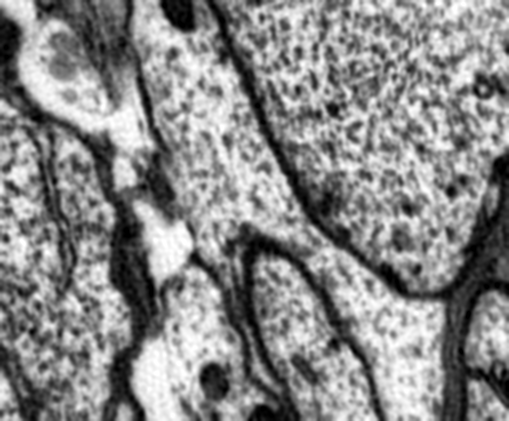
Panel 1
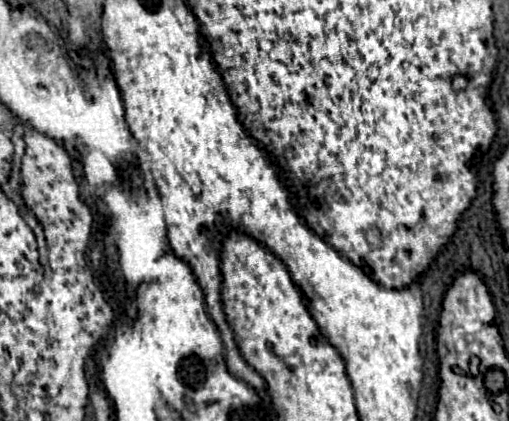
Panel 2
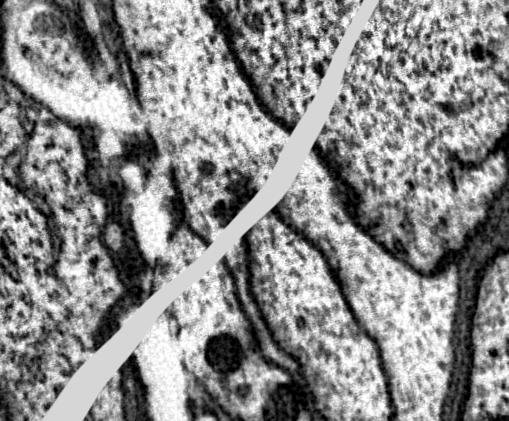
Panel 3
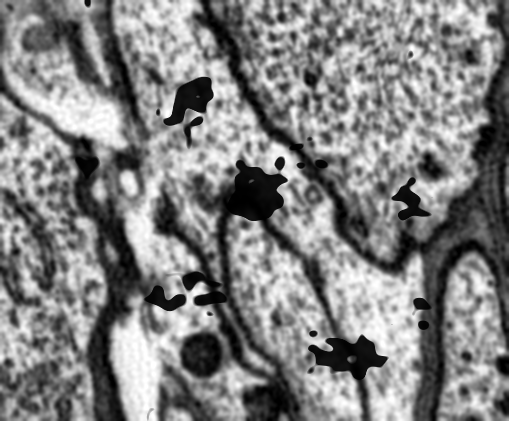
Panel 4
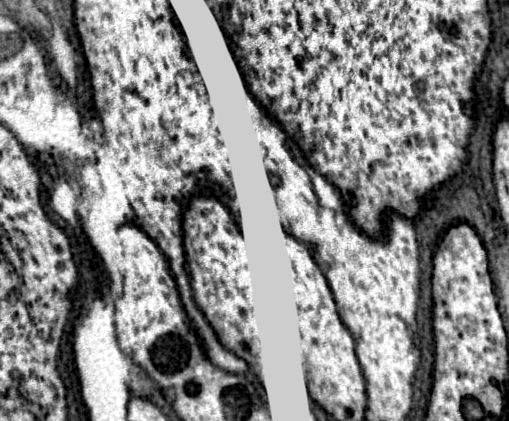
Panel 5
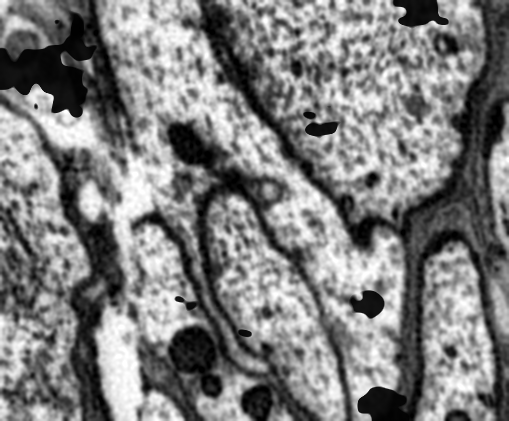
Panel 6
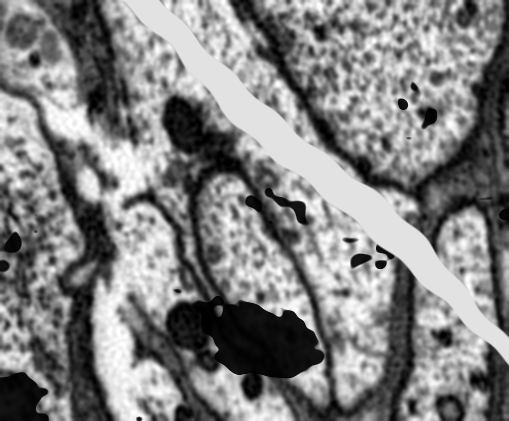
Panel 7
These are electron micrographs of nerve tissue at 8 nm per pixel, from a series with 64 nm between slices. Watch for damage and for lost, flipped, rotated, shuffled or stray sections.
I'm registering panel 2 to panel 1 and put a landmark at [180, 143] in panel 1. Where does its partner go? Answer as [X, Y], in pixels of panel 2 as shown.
[156, 140]

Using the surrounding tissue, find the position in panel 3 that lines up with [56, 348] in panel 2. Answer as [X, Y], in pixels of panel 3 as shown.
[71, 325]

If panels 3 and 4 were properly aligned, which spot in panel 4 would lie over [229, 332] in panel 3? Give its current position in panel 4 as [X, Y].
[208, 336]

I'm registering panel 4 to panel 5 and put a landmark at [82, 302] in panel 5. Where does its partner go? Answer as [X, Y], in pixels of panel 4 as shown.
[110, 298]

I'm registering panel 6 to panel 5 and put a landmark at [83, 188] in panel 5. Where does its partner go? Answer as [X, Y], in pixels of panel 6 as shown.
[109, 185]

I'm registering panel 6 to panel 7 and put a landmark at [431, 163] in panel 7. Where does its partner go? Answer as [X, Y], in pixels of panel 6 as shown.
[410, 194]

